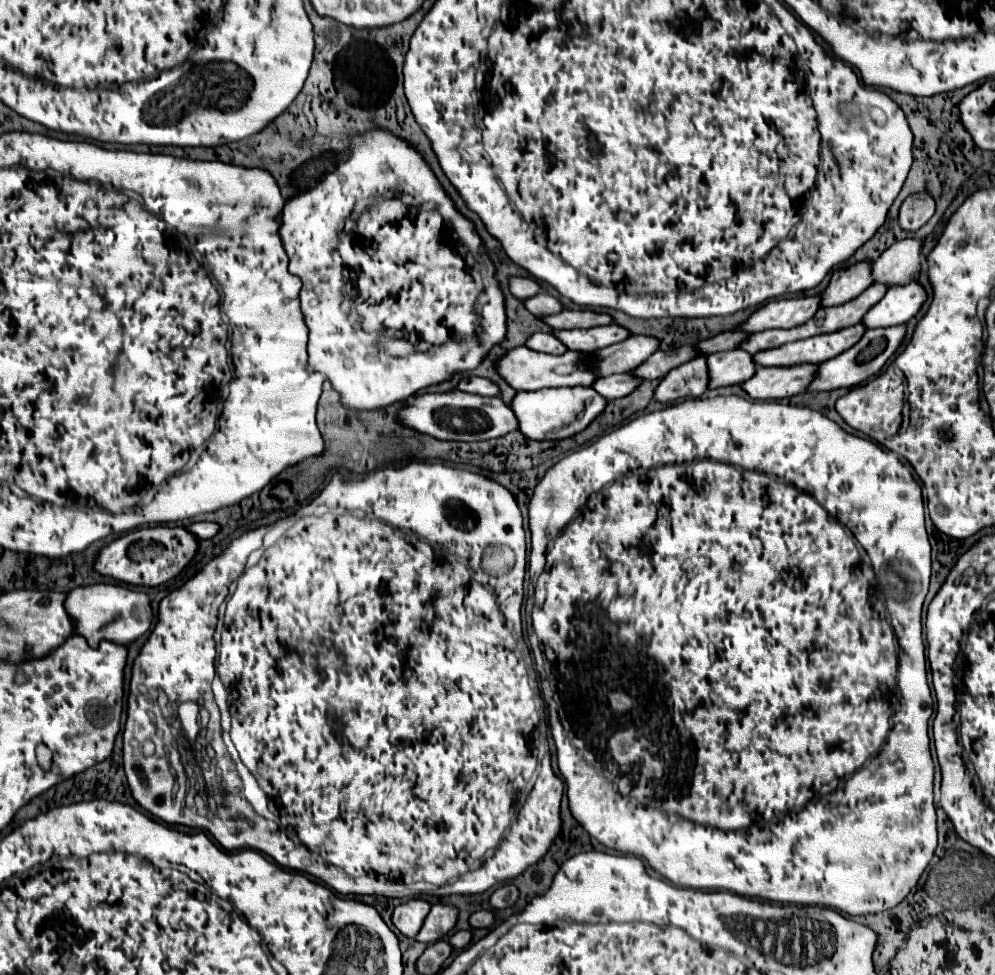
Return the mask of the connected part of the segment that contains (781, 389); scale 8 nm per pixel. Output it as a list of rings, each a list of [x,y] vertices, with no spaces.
[[[797,364],[797,366],[773,366],[759,368],[755,376],[743,382],[745,392],[755,400],[787,398],[799,392],[807,392],[809,384],[817,378],[819,366],[815,364]]]

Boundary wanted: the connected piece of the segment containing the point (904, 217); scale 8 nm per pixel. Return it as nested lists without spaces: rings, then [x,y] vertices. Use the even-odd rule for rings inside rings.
[[[915,192],[905,198],[899,210],[899,224],[903,230],[919,230],[935,212],[935,200],[929,192]]]

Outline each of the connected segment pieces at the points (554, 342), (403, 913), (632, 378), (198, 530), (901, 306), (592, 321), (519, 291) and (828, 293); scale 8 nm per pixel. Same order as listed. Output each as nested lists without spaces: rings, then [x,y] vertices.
[[[543,332],[531,336],[531,340],[527,340],[525,346],[535,352],[547,352],[547,354],[563,354],[567,350],[567,346],[561,340],[557,340],[555,334],[543,334]]]
[[[411,898],[393,910],[393,924],[399,932],[413,938],[421,930],[421,924],[425,922],[429,910],[431,910],[431,904],[427,900]]]
[[[623,372],[623,374],[615,374],[615,376],[605,376],[599,378],[593,388],[601,394],[607,396],[607,400],[615,400],[615,398],[623,398],[629,396],[633,390],[637,390],[641,386],[643,378],[631,374],[631,372]]]
[[[195,522],[195,524],[187,526],[187,528],[189,528],[197,538],[201,538],[201,540],[205,540],[205,538],[213,538],[215,534],[221,532],[221,526],[215,524],[215,522]]]
[[[917,280],[905,286],[891,286],[887,296],[879,304],[875,304],[871,312],[867,312],[863,324],[867,328],[879,328],[879,326],[887,328],[895,324],[905,324],[917,314],[917,310],[923,306],[925,300],[927,292],[923,284],[919,284]]]
[[[563,310],[555,316],[545,316],[543,322],[547,322],[555,330],[571,330],[571,328],[605,326],[605,324],[611,324],[613,318],[609,314],[591,312],[591,310]]]
[[[511,278],[511,292],[517,298],[527,300],[529,296],[537,296],[539,292],[543,292],[543,288],[531,278]]]
[[[863,260],[833,272],[829,286],[823,290],[823,306],[837,306],[857,298],[873,284],[873,262]]]

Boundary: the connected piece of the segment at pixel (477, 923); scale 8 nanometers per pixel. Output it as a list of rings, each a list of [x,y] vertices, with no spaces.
[[[479,910],[469,918],[473,928],[489,928],[495,922],[495,912],[493,910]]]

